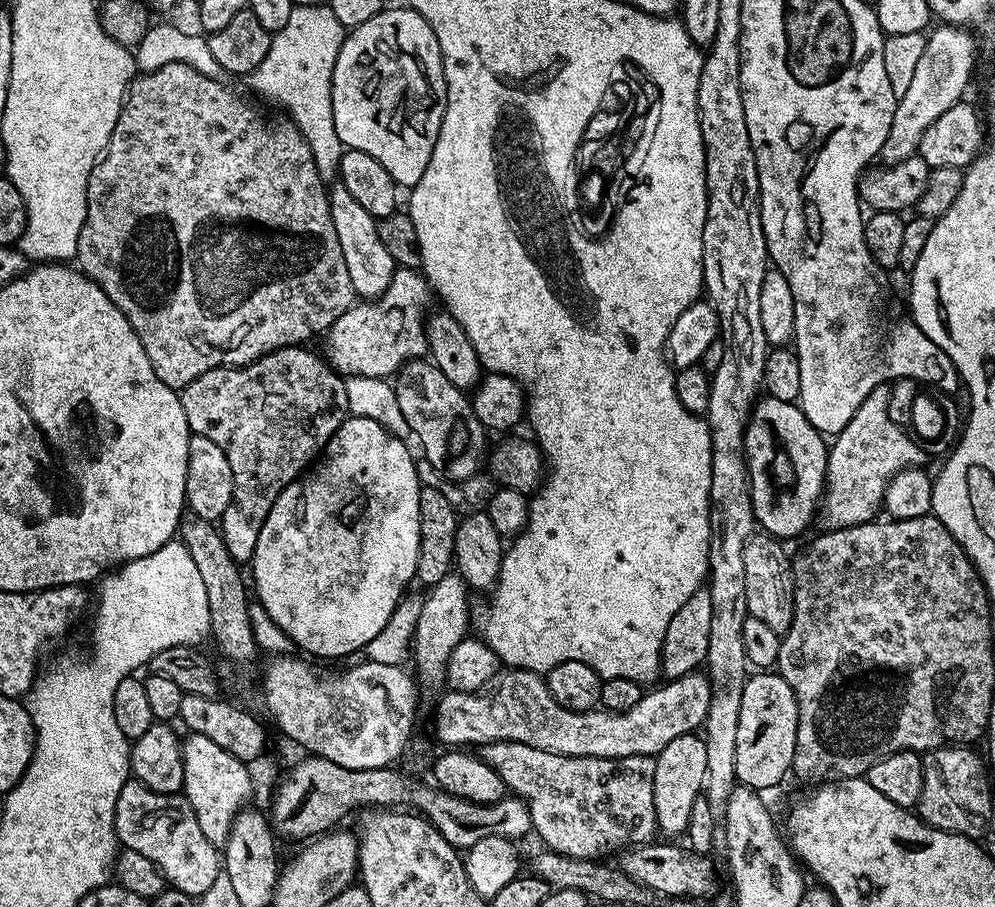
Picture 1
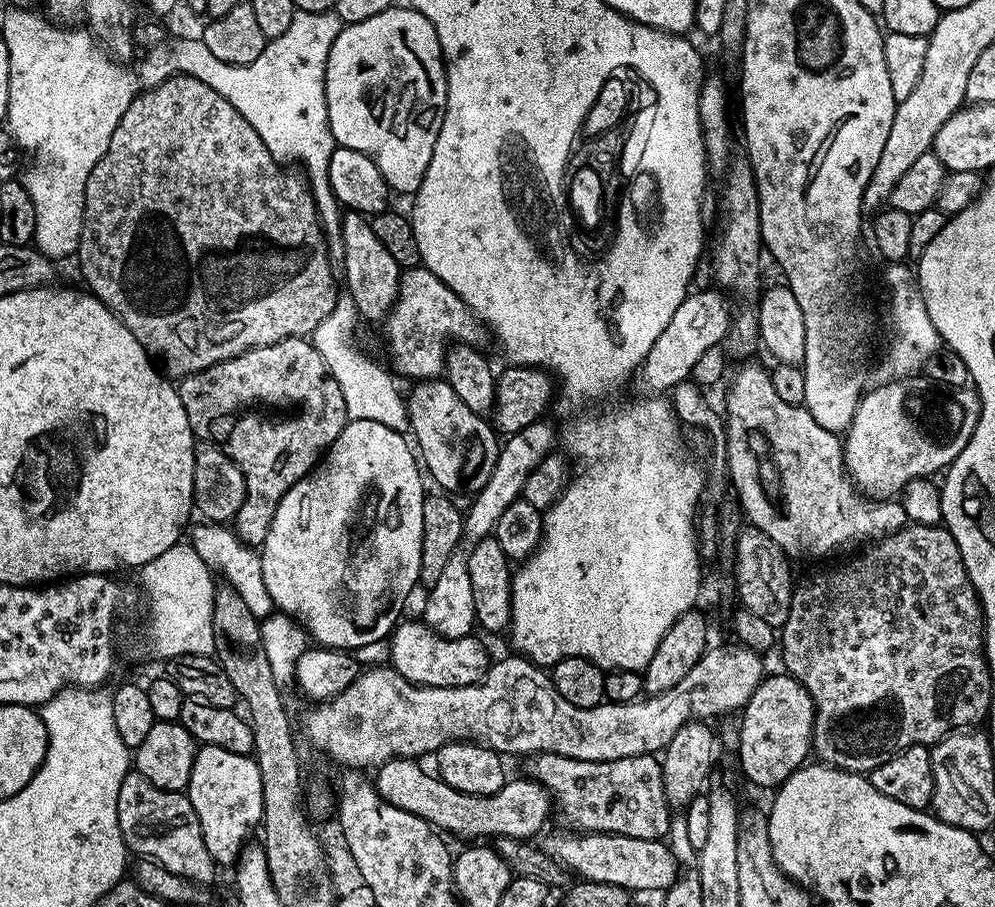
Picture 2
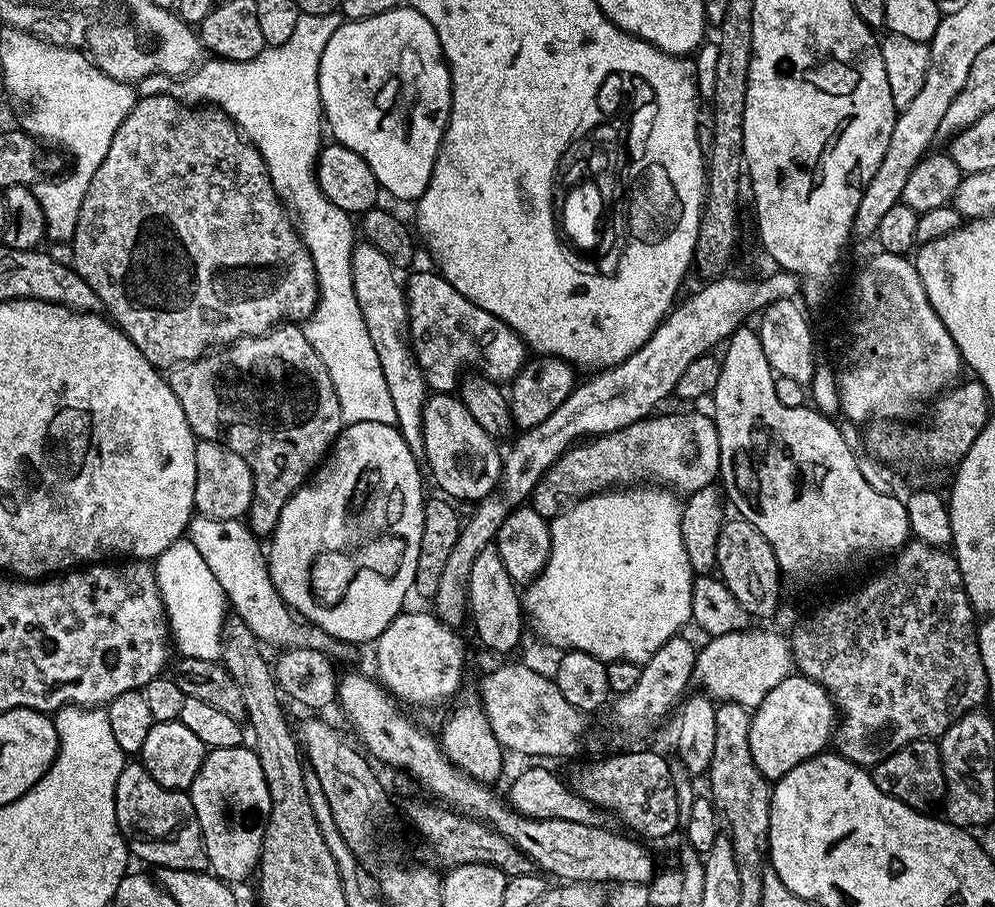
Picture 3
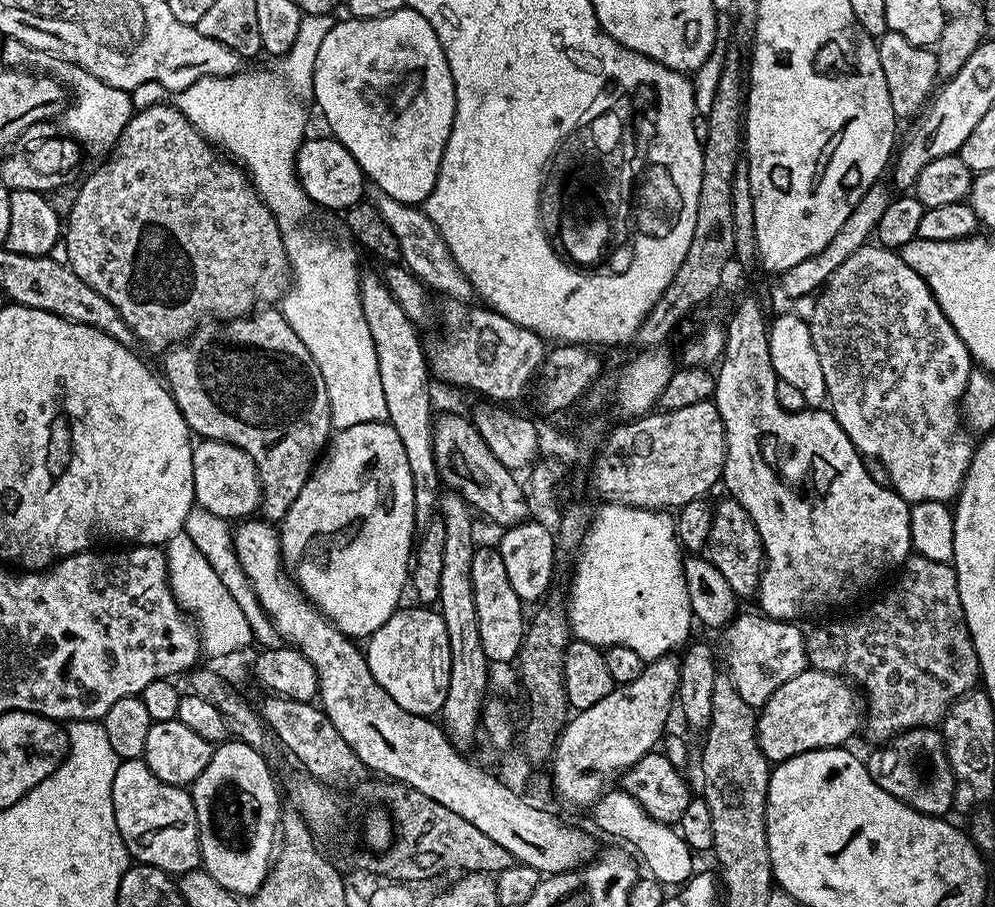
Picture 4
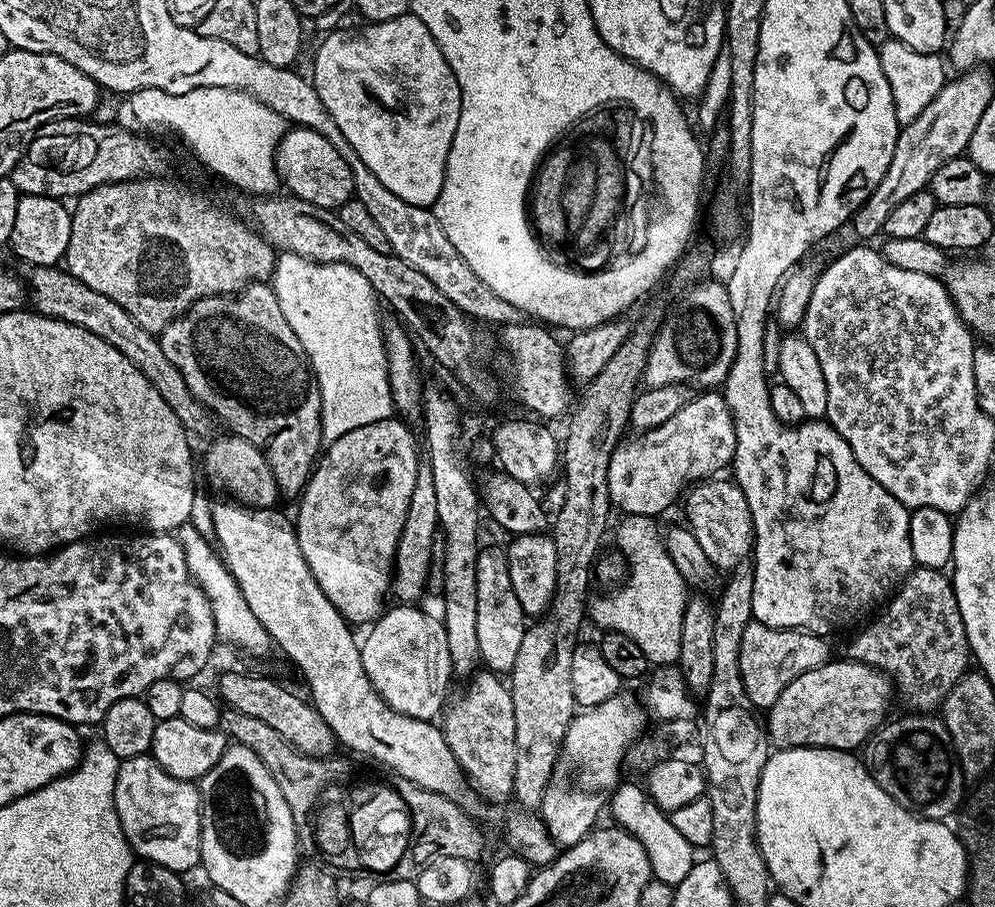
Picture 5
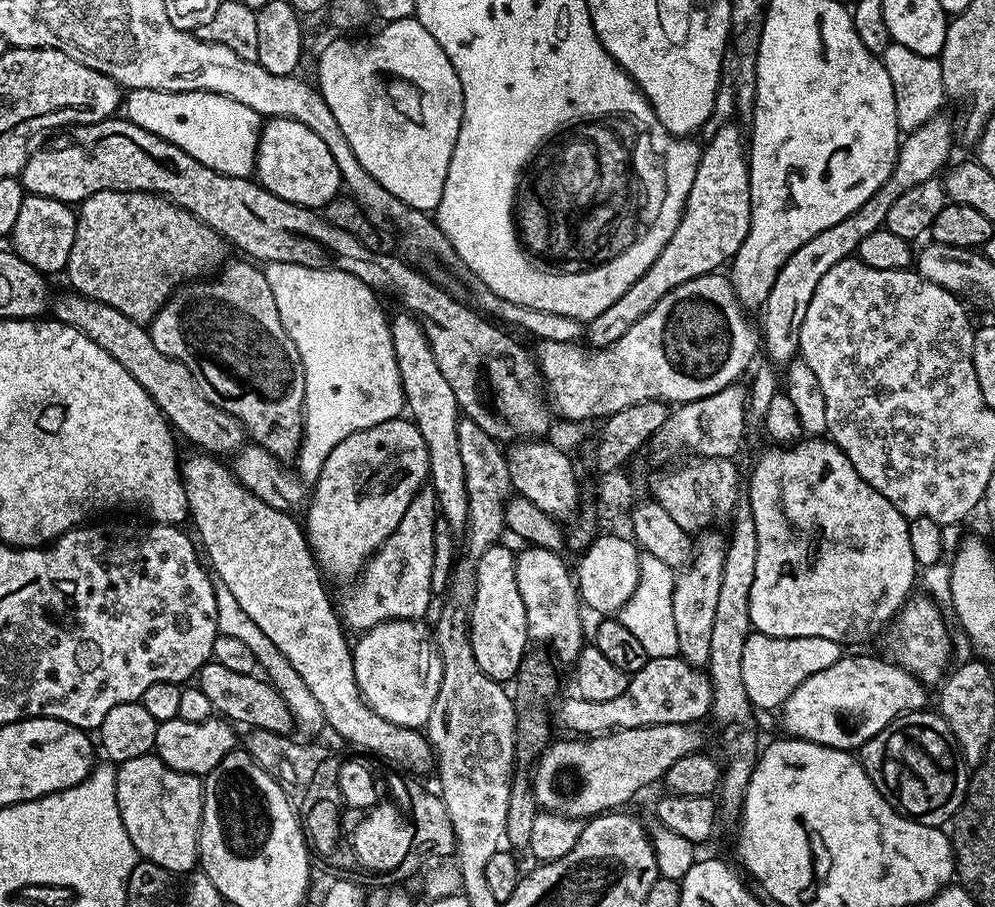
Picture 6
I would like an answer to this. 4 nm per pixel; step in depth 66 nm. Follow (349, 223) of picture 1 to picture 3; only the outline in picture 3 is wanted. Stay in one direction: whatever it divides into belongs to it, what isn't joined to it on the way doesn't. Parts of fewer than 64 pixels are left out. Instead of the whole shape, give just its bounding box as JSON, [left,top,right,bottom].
[352,242,430,458]

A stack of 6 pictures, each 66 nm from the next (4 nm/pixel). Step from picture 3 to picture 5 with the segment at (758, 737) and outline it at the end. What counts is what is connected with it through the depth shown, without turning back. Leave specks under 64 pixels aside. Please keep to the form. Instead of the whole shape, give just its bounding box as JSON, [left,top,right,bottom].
[766,658,894,750]

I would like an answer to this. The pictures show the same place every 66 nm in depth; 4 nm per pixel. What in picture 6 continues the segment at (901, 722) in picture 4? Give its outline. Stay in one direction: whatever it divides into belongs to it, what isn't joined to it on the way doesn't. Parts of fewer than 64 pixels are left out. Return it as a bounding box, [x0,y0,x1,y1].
[883,594,953,686]

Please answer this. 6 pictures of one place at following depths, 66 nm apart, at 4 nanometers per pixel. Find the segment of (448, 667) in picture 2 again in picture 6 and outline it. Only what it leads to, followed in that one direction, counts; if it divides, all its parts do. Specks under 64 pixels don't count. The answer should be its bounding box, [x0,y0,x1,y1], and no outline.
[352,620,442,730]

